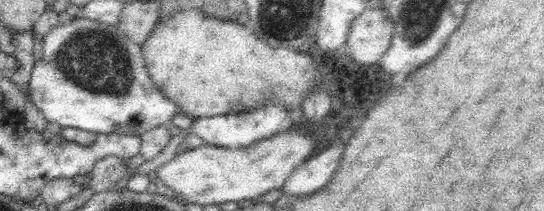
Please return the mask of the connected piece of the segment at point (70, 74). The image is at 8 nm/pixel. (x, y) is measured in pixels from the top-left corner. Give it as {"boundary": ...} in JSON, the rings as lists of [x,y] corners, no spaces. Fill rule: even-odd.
{"boundary":[[[75,17],[53,27],[44,37],[42,50],[42,58],[32,69],[30,93],[46,120],[59,124],[61,128],[84,129],[96,135],[117,133],[140,136],[154,127],[170,125],[171,119],[182,113],[149,77],[139,44],[133,43],[118,27],[107,27],[103,23]]]}

